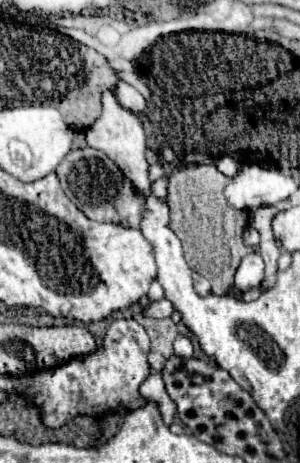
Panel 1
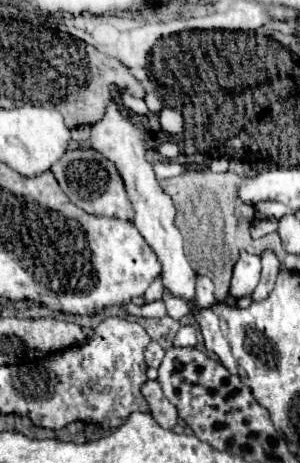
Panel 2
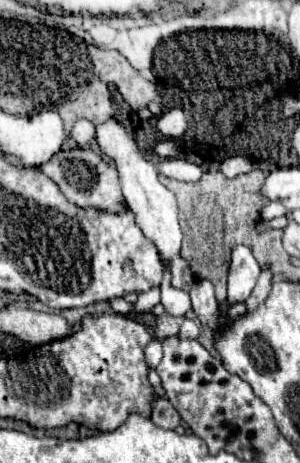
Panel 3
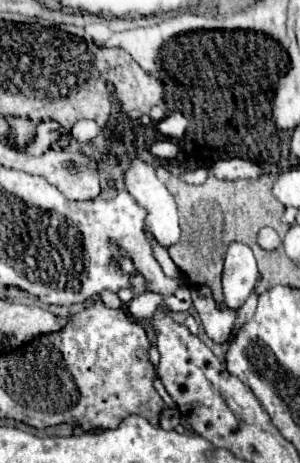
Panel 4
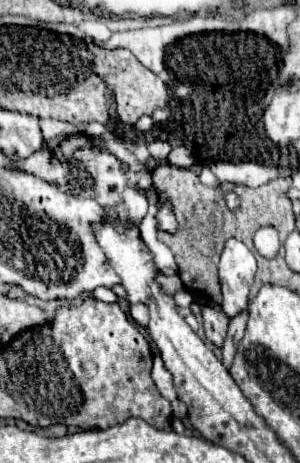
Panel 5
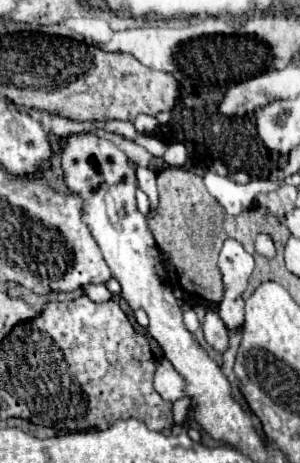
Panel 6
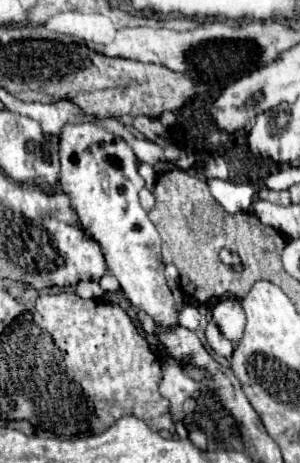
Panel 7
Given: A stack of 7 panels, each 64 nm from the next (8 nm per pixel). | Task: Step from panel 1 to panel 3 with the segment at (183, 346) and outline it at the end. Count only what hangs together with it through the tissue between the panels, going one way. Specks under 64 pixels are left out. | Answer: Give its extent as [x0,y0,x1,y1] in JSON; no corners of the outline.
[180,320,198,340]

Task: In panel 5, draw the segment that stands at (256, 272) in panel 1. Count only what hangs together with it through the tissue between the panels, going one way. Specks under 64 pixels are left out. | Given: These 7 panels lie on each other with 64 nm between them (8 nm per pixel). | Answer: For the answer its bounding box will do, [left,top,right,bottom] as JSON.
[220,238,256,318]

